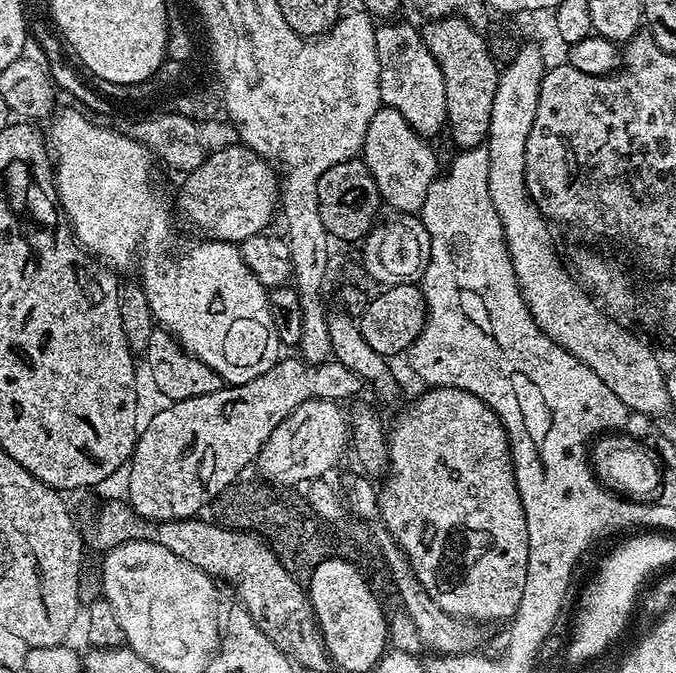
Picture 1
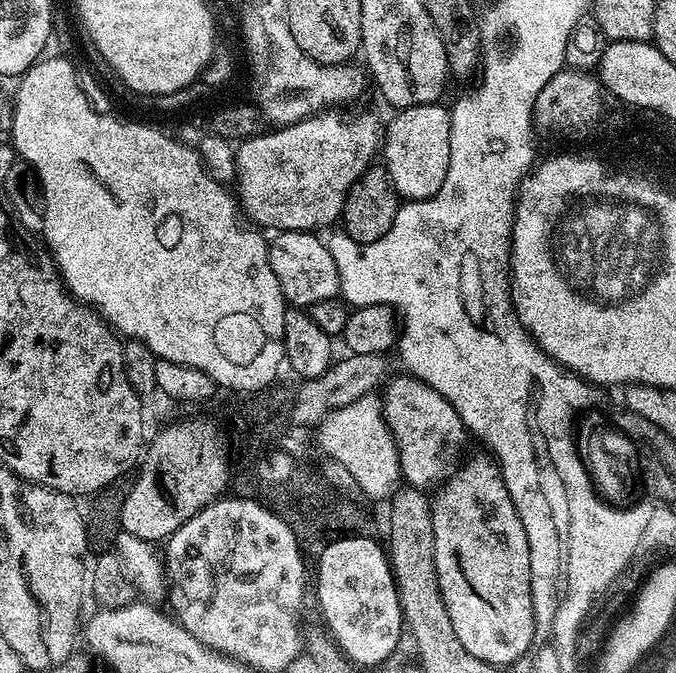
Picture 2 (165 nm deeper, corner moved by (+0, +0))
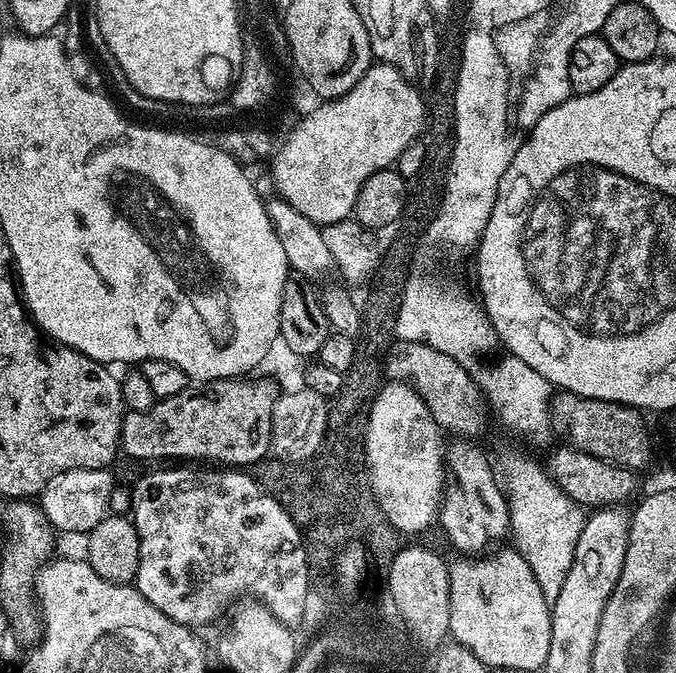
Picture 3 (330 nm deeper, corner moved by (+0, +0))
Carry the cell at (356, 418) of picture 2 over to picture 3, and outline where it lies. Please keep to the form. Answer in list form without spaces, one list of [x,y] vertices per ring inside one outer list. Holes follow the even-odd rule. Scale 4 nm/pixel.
[[[388,382],[381,387],[380,393],[374,398],[372,409],[368,415],[368,425],[364,428],[364,439],[369,449],[368,457],[371,459],[372,480],[375,485],[376,496],[379,497],[378,503],[379,505],[383,505],[381,512],[388,513],[388,524],[394,526],[402,534],[408,534],[408,532],[424,532],[431,524],[435,525],[437,523],[442,491],[446,486],[446,470],[442,461],[442,443],[440,444],[440,436],[442,437],[440,425],[434,422],[430,410],[426,410],[426,402],[422,402],[422,398],[418,398],[418,394],[410,385]]]

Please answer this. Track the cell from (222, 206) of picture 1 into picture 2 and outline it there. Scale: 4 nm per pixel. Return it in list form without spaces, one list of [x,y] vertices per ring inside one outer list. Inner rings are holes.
[[[321,110],[311,116],[300,120],[296,124],[286,124],[277,127],[275,130],[265,130],[261,136],[250,136],[243,141],[236,148],[236,179],[234,181],[235,187],[240,187],[238,191],[238,203],[245,216],[252,221],[253,224],[259,226],[261,229],[269,230],[283,230],[286,232],[312,232],[313,230],[320,230],[327,224],[332,224],[341,219],[344,211],[344,203],[348,197],[348,191],[354,186],[354,182],[363,174],[368,168],[373,167],[375,158],[382,148],[382,120],[375,116],[372,112],[340,112],[336,110]]]

